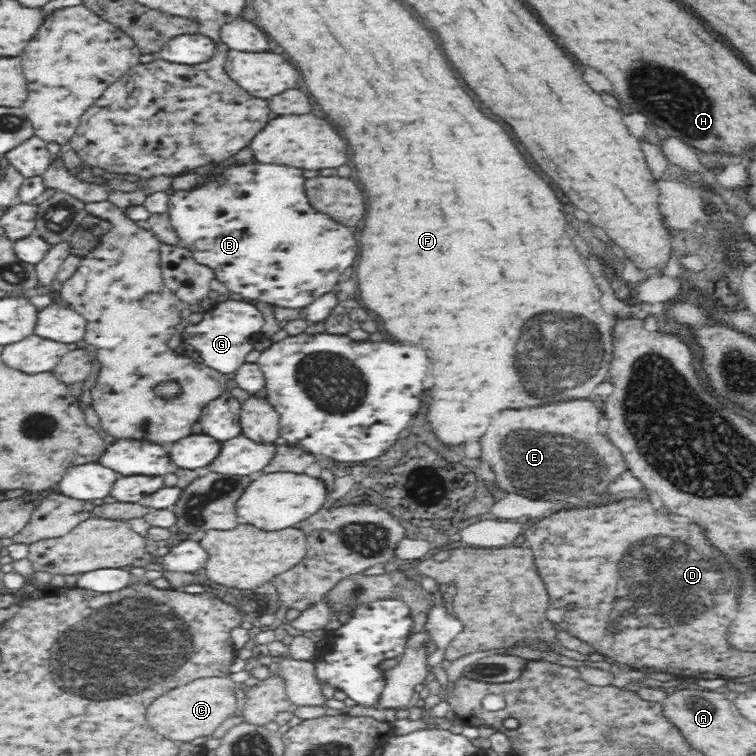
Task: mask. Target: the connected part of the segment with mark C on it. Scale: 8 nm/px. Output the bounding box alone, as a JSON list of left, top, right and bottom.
[146,677,240,744]

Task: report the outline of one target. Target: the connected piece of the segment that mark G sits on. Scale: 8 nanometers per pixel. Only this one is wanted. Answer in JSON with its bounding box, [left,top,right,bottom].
[183,300,264,374]

